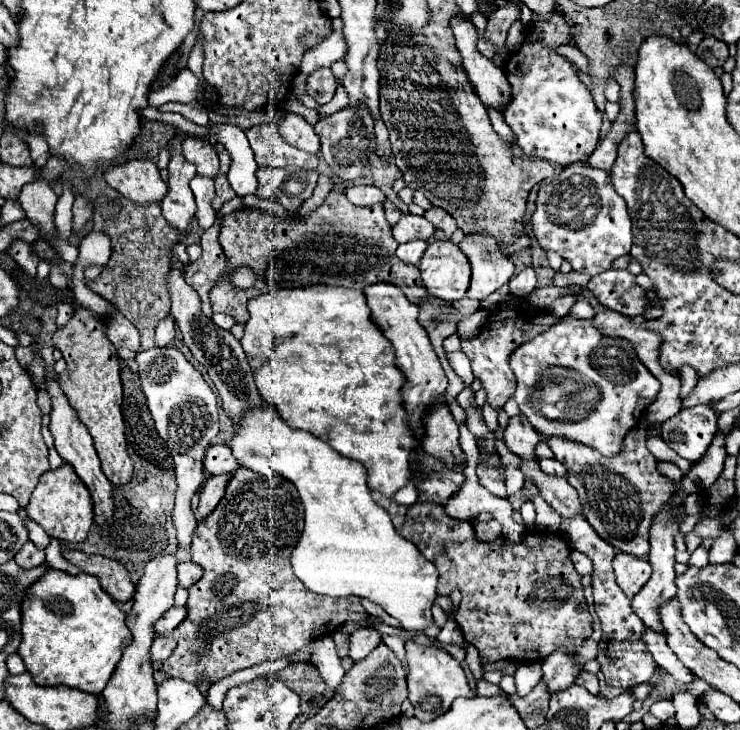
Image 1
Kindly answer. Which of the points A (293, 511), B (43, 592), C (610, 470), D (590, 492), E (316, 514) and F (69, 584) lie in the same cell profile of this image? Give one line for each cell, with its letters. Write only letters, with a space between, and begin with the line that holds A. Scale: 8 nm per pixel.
A
B F
C D
E

